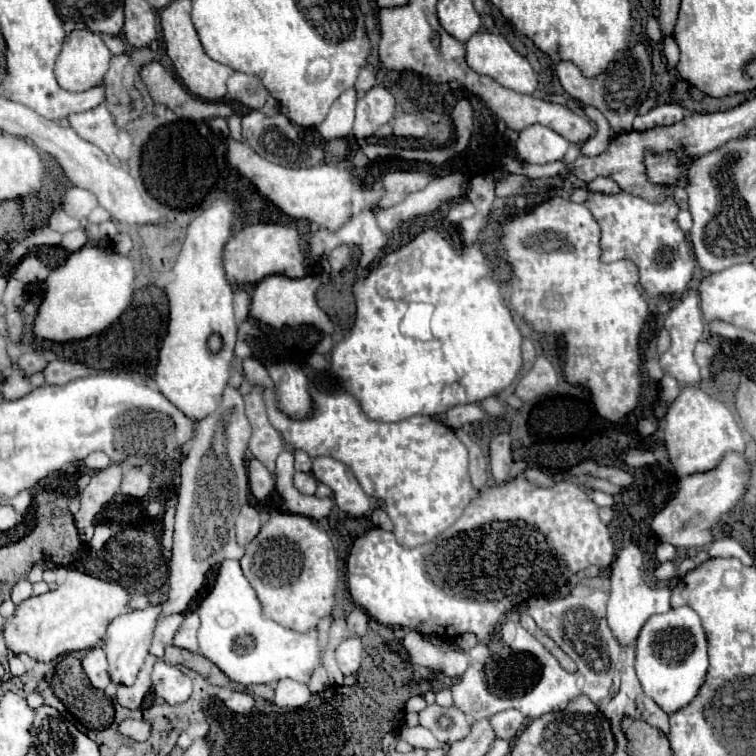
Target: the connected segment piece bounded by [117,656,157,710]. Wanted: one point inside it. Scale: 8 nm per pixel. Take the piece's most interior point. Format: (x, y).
(130, 697)

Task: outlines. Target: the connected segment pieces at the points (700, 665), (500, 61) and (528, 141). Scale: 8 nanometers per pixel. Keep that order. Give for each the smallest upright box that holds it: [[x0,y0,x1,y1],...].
[[635,608,709,714],[467,32,537,94],[517,124,569,164]]

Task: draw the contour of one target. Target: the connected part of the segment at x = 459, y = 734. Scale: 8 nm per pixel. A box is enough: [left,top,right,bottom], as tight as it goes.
[419,704,471,746]

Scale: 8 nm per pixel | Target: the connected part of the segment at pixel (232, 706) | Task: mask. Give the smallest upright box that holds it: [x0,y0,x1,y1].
[227,692,253,714]

